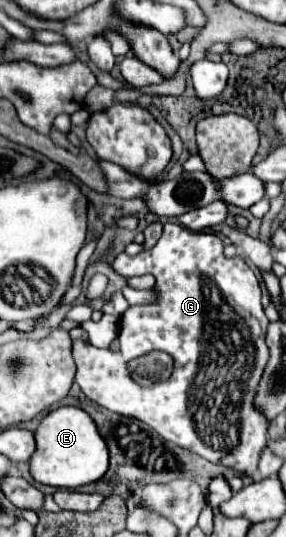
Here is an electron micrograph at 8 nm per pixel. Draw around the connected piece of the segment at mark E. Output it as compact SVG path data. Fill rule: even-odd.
M59 407L43 417L39 427L35 429L37 449L29 459L31 475L37 483L59 487L59 489L75 489L87 483L99 481L109 469L109 451L103 437L99 437L99 429L95 421L85 415L79 407Z

